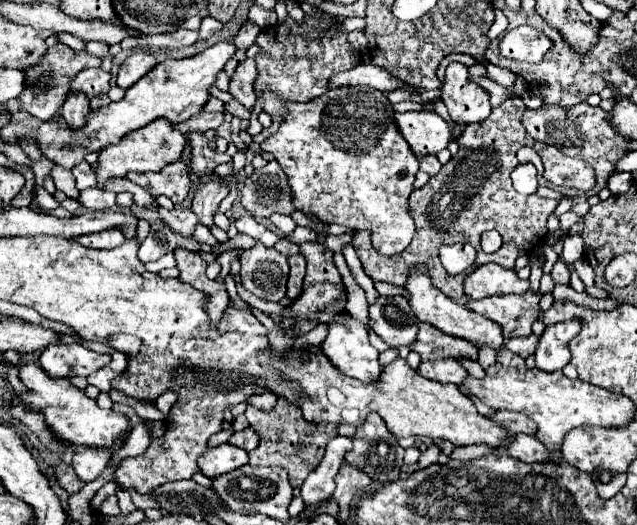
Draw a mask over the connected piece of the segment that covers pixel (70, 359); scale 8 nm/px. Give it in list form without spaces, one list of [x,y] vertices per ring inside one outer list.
[[[51,344],[39,356],[41,368],[51,378],[89,376],[111,362],[111,354],[93,352],[81,344]]]

